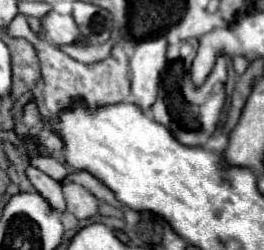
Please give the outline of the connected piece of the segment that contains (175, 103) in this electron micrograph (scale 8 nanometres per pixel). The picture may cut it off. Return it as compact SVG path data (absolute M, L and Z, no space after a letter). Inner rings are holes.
M188 40L188 42L176 42L168 48L168 62L162 70L162 78L160 78L160 92L156 102L152 104L152 118L156 122L160 122L162 126L166 126L172 136L184 144L184 146L204 146L222 116L222 108L226 104L226 60L220 54L216 58L216 64L210 72L210 76L206 78L206 82L202 86L196 86L192 82L192 62L196 58L196 50L198 48L198 40Z

